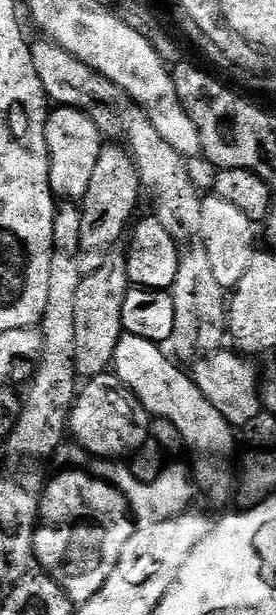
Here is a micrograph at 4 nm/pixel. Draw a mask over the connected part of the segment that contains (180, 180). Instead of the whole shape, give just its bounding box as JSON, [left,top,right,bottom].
[32,41,227,360]

